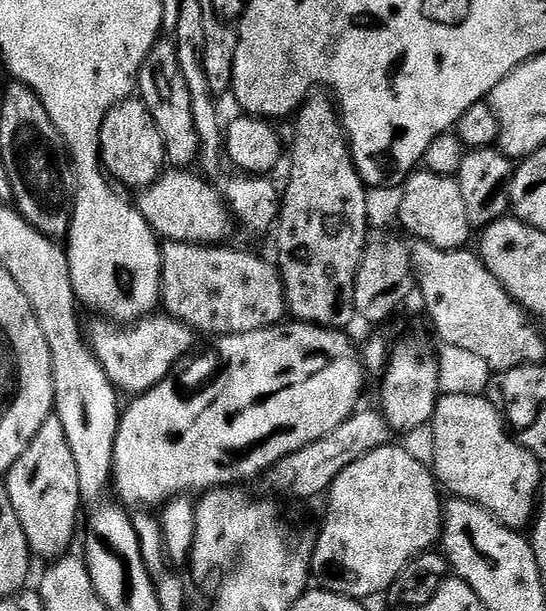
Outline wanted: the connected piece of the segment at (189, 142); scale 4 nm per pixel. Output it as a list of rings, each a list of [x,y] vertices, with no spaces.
[[[160,38],[147,54],[143,68],[139,70],[137,95],[149,109],[153,121],[157,121],[157,129],[161,129],[168,164],[175,169],[194,168],[199,162],[197,125],[193,125],[189,85],[185,85],[185,73],[181,73],[181,61],[177,61],[177,49],[170,38]]]

